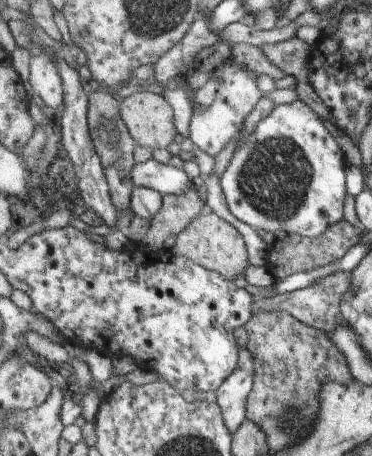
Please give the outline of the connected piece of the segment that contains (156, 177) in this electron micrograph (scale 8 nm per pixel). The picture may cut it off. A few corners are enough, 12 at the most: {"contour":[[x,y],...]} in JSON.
{"contour":[[153,159],[133,168],[134,186],[164,196],[194,185],[181,168]]}

